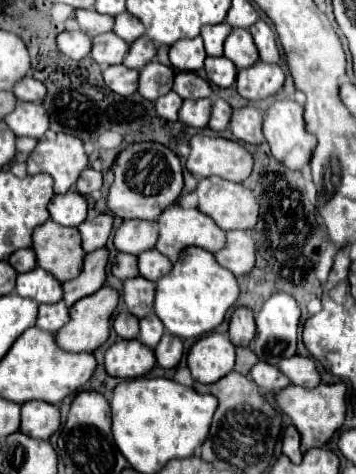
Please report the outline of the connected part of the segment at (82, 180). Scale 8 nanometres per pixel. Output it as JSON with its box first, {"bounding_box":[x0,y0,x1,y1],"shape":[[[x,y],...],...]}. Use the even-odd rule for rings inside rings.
{"bounding_box":[76,168,102,194],"shape":[[[86,168],[82,174],[80,174],[80,178],[78,178],[78,182],[76,182],[76,192],[80,192],[80,194],[92,194],[92,192],[96,192],[96,190],[100,190],[102,188],[102,174],[100,172],[96,172],[94,168]]]}

